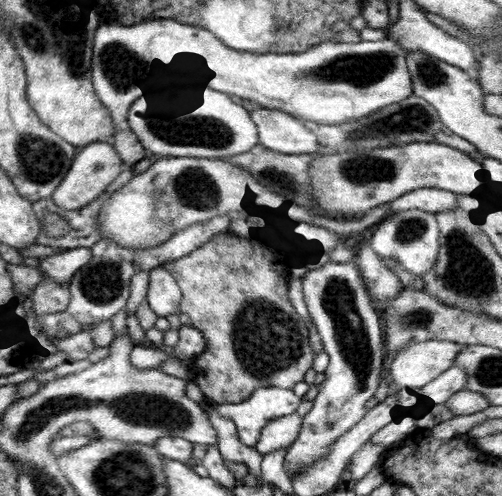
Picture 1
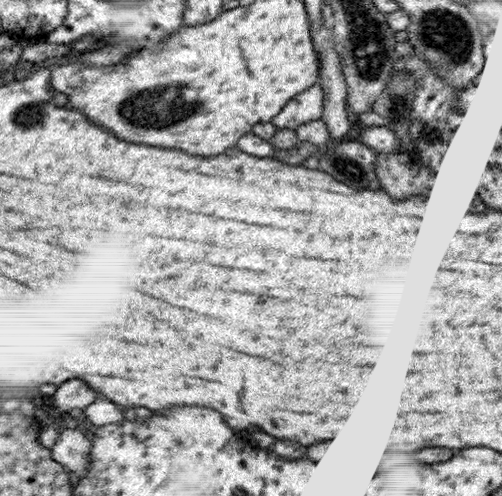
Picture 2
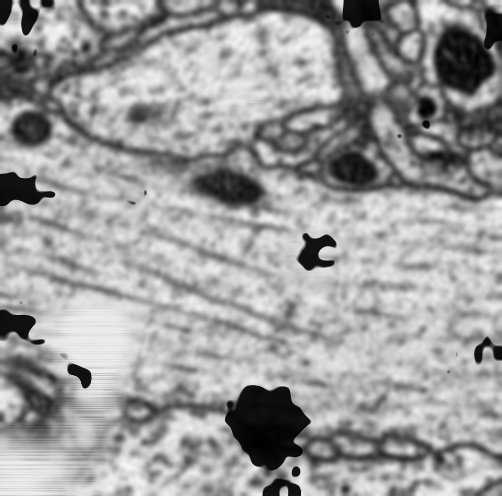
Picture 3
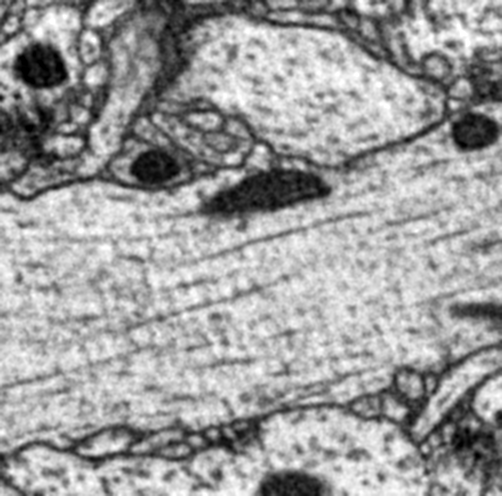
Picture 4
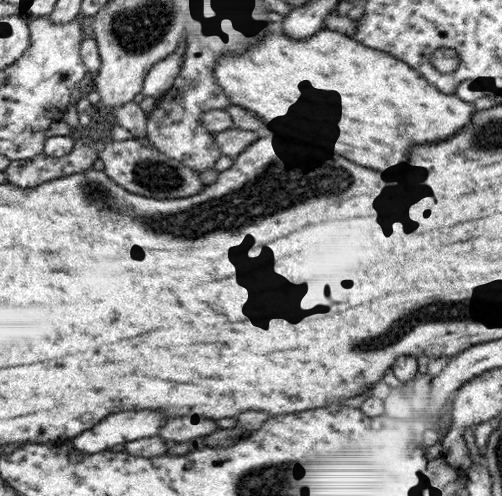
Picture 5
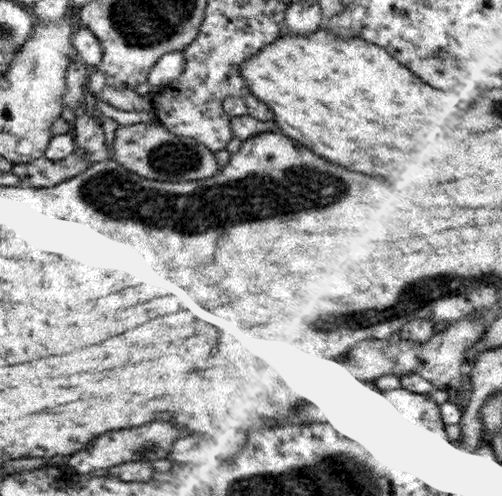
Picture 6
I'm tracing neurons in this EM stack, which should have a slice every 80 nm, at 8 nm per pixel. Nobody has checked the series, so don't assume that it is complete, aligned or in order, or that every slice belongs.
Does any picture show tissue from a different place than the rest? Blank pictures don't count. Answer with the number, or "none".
1

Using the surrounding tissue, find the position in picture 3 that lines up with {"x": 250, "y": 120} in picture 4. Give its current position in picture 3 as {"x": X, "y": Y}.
{"x": 251, "y": 120}

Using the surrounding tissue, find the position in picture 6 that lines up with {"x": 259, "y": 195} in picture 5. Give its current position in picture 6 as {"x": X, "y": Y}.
{"x": 255, "y": 193}

